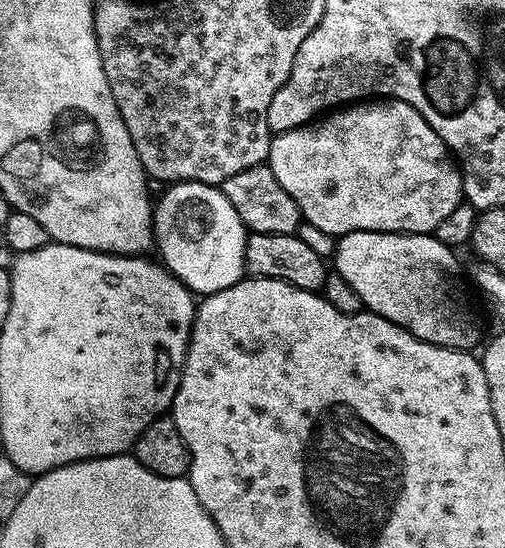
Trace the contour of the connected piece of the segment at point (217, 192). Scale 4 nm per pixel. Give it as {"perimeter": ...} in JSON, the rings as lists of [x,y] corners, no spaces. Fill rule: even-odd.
{"perimeter":[[[175,181],[162,193],[162,198],[157,198],[154,205],[154,244],[156,246],[157,256],[160,258],[161,264],[170,270],[170,274],[176,279],[180,279],[190,292],[195,295],[205,295],[207,293],[215,293],[216,291],[224,291],[224,287],[232,287],[237,281],[241,281],[247,276],[246,272],[246,239],[248,230],[244,222],[241,221],[240,215],[236,213],[236,207],[232,205],[222,193],[221,188],[217,185],[205,185],[199,181]]]}

